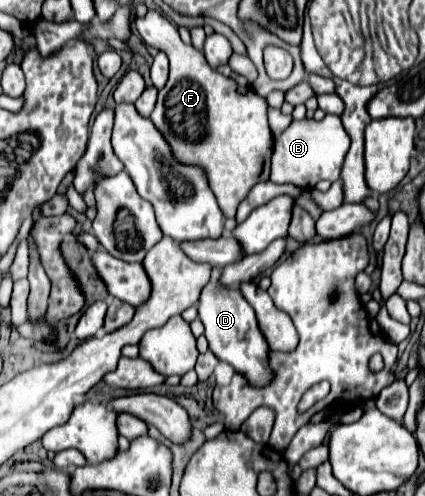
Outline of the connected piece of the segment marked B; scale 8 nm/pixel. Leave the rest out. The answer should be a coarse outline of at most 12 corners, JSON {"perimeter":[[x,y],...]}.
{"perimeter":[[340,117],[292,121],[276,137],[270,181],[314,189],[340,177]]}

